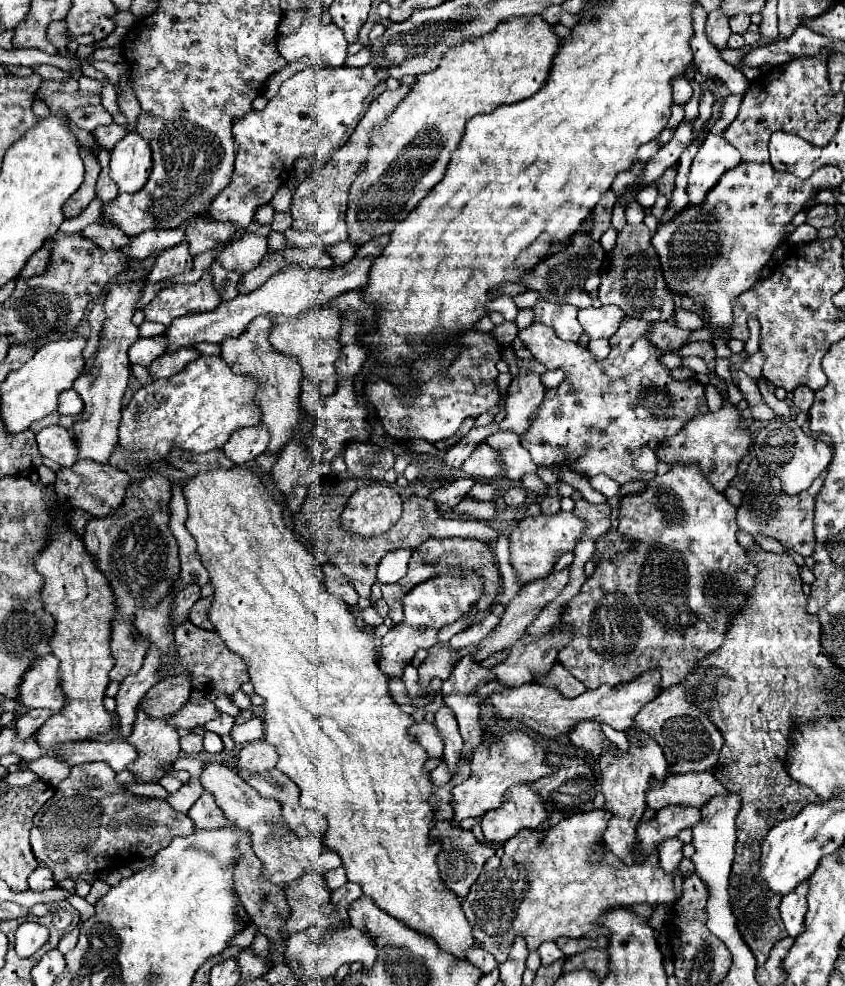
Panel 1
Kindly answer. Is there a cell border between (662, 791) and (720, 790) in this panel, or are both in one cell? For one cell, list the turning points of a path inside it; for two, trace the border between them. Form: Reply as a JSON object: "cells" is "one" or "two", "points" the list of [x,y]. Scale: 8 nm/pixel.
{"cells":"one","points":[[705,796],[718,788]]}

